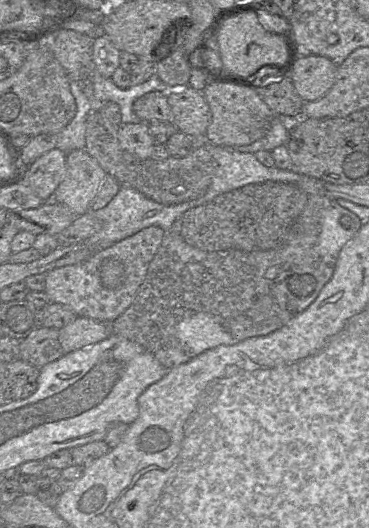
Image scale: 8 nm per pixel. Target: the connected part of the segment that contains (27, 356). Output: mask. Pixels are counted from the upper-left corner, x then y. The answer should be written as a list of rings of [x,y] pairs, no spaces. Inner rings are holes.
[[[40,326],[20,341],[20,359],[38,368],[63,356],[59,341],[60,329]]]

